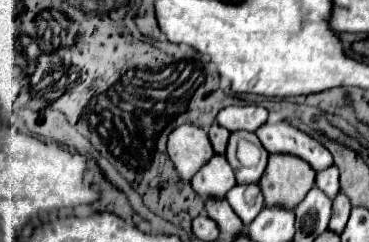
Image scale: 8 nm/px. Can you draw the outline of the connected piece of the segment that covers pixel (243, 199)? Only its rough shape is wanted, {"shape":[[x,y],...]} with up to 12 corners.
{"shape":[[237,183],[225,199],[249,225],[263,209],[257,183]]}

